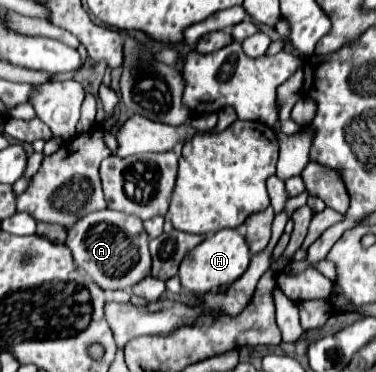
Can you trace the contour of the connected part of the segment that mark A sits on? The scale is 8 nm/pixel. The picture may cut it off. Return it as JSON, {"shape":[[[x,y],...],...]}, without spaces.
{"shape":[[[110,209],[92,211],[90,215],[78,219],[78,223],[66,227],[66,233],[66,247],[70,247],[76,267],[84,269],[104,291],[130,289],[150,273],[152,261],[148,251],[148,235],[142,221],[134,215]]]}

